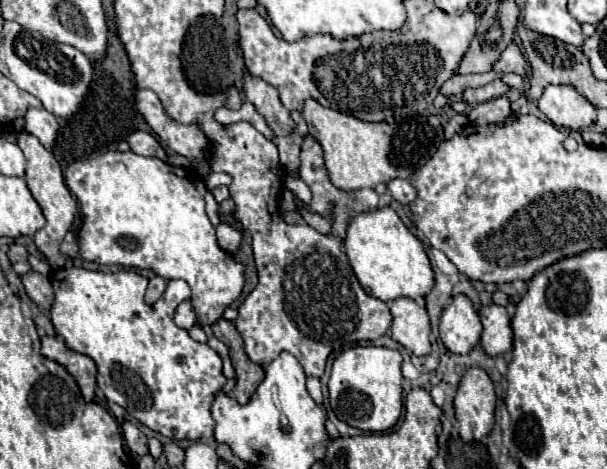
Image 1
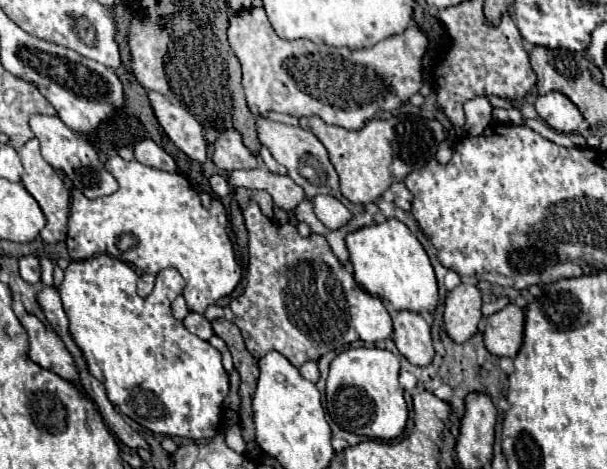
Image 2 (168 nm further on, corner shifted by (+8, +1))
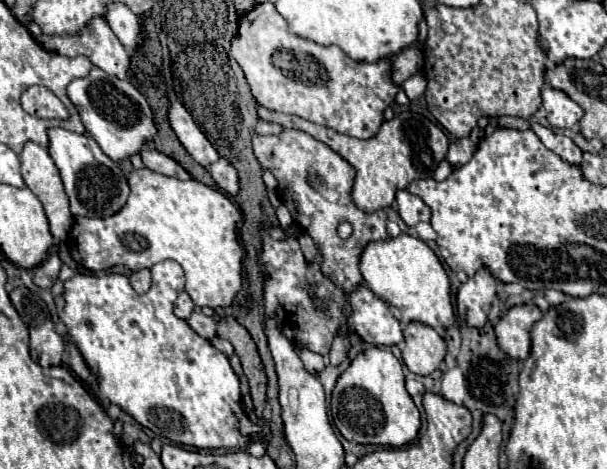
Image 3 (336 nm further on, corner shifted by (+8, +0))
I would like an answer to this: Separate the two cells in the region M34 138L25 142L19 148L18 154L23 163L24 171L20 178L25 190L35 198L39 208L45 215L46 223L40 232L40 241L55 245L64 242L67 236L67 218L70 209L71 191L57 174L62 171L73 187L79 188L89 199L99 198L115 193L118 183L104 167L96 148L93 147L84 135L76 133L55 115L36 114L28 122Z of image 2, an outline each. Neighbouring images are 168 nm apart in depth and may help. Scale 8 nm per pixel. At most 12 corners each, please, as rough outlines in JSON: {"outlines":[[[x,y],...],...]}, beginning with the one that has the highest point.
{"outlines":[[[57,115],[28,124],[44,160],[89,199],[115,193],[96,148]],[[37,138],[18,151],[20,178],[46,223],[40,241],[67,236],[71,191],[44,160]]]}

